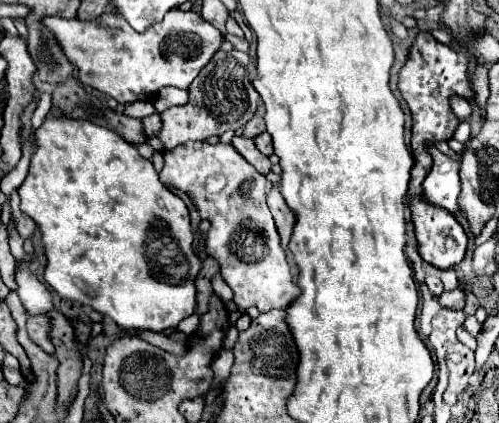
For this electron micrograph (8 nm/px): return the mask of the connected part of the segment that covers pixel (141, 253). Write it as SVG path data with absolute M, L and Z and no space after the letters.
M53 117L35 131L35 155L29 175L19 187L21 209L35 219L43 233L47 255L45 281L63 297L91 305L97 313L125 329L161 333L195 313L195 279L201 259L193 253L193 229L189 207L161 181L153 163L137 153L117 133L89 121Z

